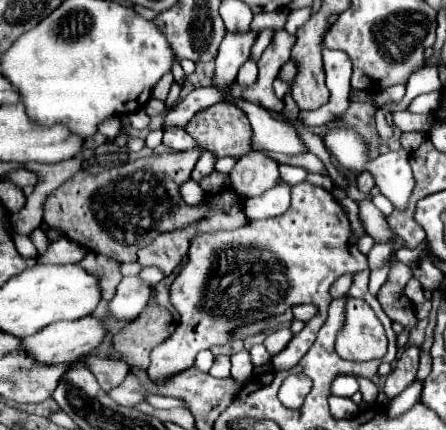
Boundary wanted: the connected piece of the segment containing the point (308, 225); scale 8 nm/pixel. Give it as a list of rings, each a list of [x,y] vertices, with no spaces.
[[[299,183],[291,187],[291,205],[289,209],[275,219],[263,219],[263,221],[251,221],[245,227],[233,229],[233,231],[221,231],[221,233],[197,233],[191,239],[189,247],[189,259],[183,265],[181,273],[173,279],[169,295],[171,305],[179,313],[179,325],[175,333],[157,345],[151,351],[151,365],[147,369],[149,377],[153,381],[163,381],[165,377],[185,371],[195,365],[195,357],[203,349],[211,349],[213,345],[225,345],[233,341],[235,329],[269,319],[275,315],[285,313],[293,305],[315,305],[317,315],[305,323],[303,331],[297,333],[285,351],[281,351],[273,359],[273,369],[291,369],[305,353],[307,347],[317,337],[317,331],[327,321],[327,309],[333,301],[329,289],[341,275],[354,274],[355,271],[369,269],[367,257],[357,249],[357,239],[351,233],[351,225],[347,219],[347,213],[337,203],[335,195],[331,191],[325,191],[321,187],[315,187],[311,183]]]

